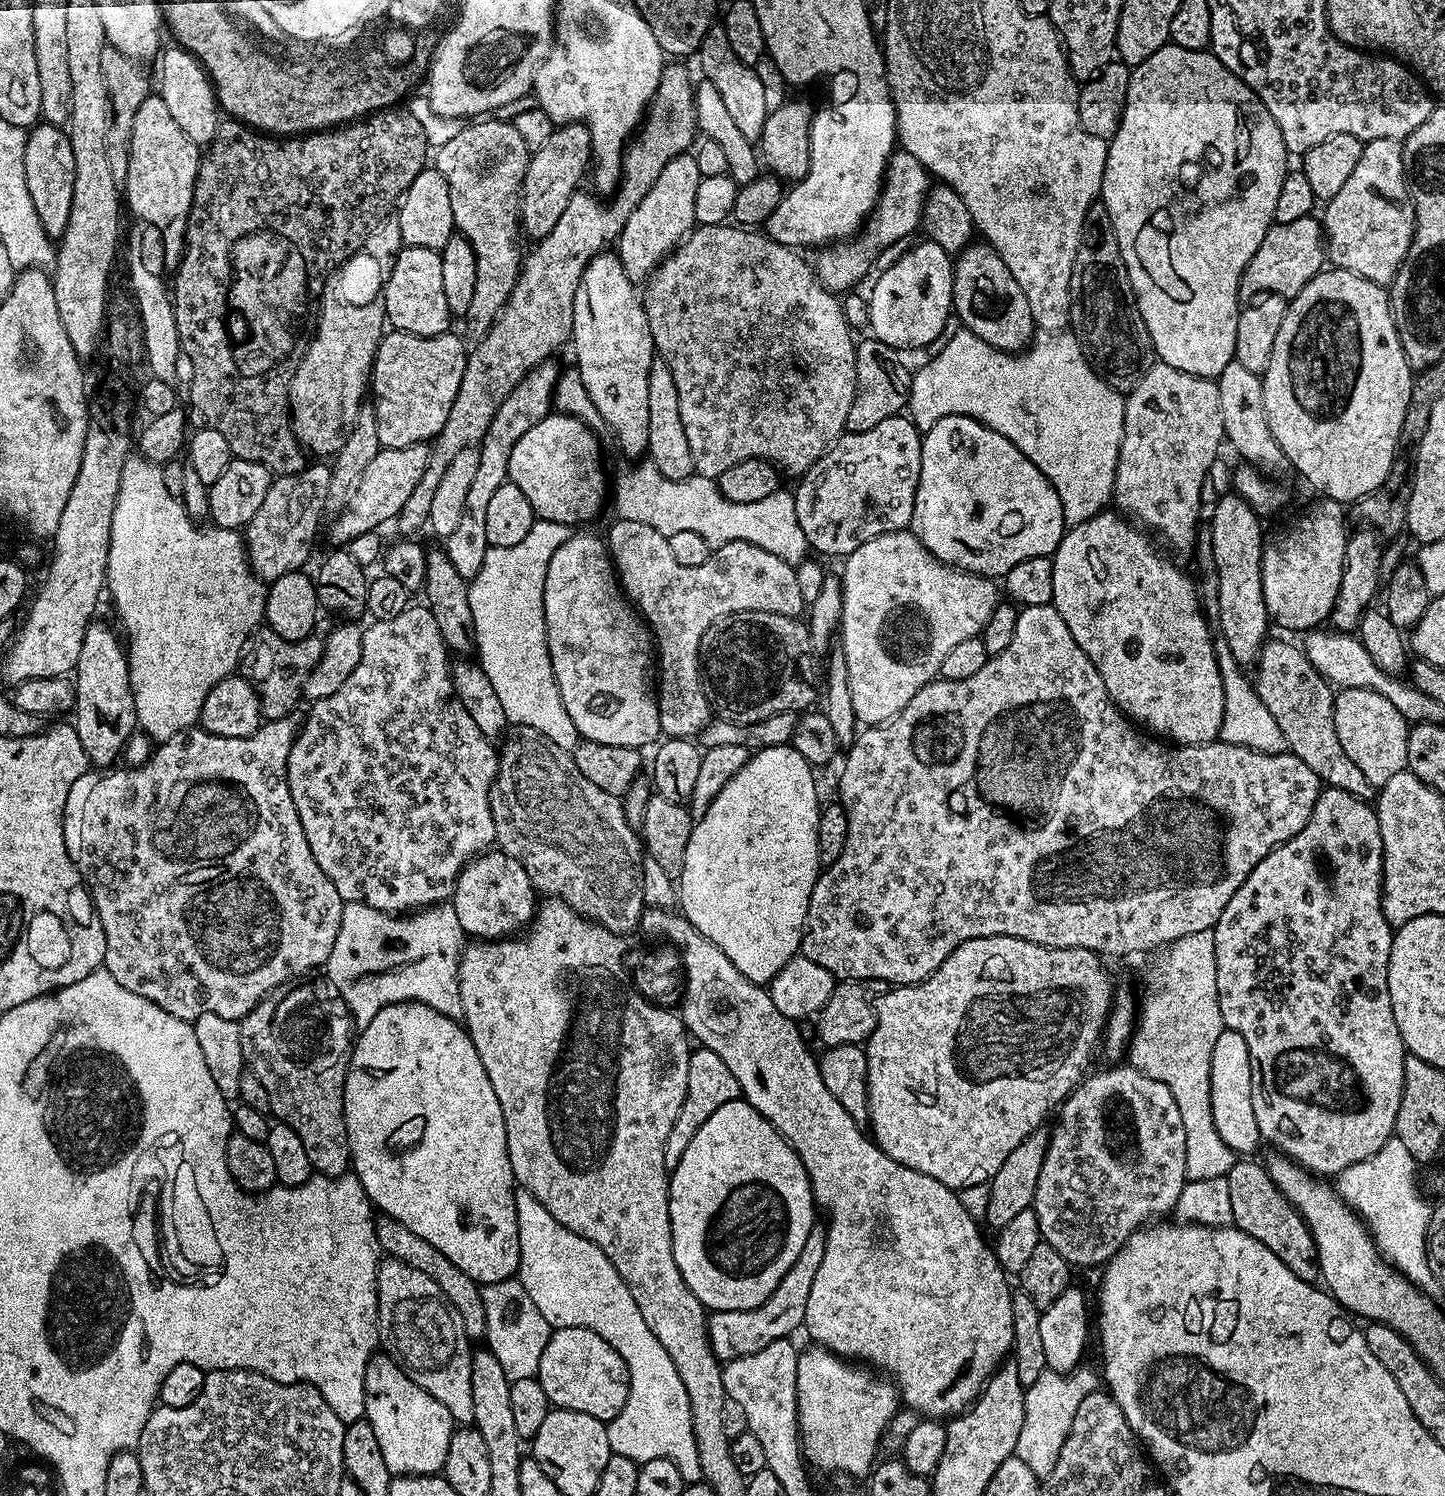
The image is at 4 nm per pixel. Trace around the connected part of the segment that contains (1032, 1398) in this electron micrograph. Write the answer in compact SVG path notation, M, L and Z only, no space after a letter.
M1081 1366L1067 1374L1046 1370L1034 1381L1034 1386L1024 1389L1024 1421L1014 1455L1022 1458L1036 1476L1043 1478L1054 1470L1054 1462L1058 1462L1058 1454L1062 1454L1062 1442L1066 1442L1070 1426L1074 1426L1074 1414L1078 1414L1082 1398L1097 1391L1097 1388L1097 1369L1095 1372L1092 1368Z

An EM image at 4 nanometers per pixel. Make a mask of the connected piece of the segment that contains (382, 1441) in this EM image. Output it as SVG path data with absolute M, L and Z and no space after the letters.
M374 1354L368 1359L364 1375L364 1419L374 1426L382 1458L393 1477L435 1476L443 1469L454 1431L450 1410L438 1398L426 1394L387 1354Z

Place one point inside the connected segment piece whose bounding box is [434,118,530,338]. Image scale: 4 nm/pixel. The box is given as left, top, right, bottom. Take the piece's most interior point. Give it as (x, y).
(485, 164)

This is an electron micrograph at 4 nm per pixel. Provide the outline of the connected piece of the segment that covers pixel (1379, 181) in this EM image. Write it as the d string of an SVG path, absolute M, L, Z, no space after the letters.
M1378 138L1365 143L1362 158L1350 174L1350 179L1342 185L1342 190L1323 205L1322 227L1326 237L1326 256L1335 267L1358 274L1370 282L1381 286L1391 285L1398 274L1400 263L1410 250L1412 235L1416 229L1416 211L1412 205L1412 195L1408 193L1408 181L1402 162L1404 149L1401 141Z

